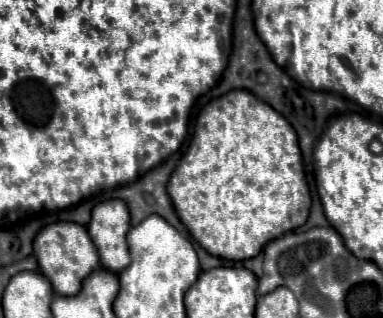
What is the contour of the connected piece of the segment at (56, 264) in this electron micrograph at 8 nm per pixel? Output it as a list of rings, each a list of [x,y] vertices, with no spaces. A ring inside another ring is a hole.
[[[56,221],[42,227],[32,241],[34,255],[38,259],[42,275],[52,283],[52,289],[58,295],[74,295],[82,285],[82,277],[98,269],[98,253],[94,253],[94,243],[86,233],[84,225],[72,221]]]

